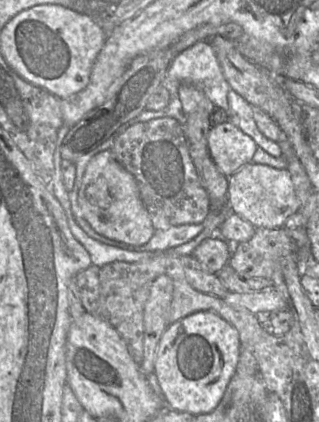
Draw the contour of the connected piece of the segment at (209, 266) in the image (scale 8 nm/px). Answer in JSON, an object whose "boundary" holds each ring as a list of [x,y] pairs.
{"boundary":[[[208,237],[195,248],[193,256],[206,270],[218,274],[229,262],[232,244],[222,238]]]}

